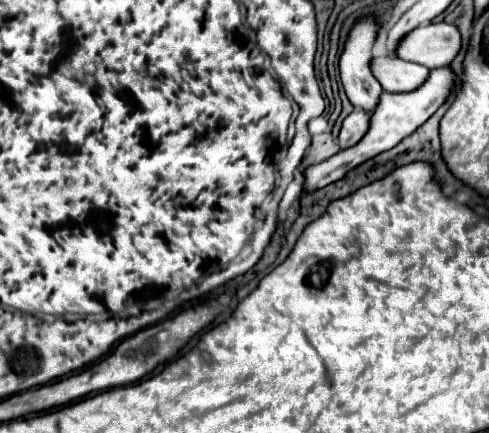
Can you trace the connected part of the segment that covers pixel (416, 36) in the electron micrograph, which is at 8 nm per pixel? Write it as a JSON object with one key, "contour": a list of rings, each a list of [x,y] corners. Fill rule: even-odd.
{"contour":[[[428,23],[412,29],[398,43],[396,55],[428,69],[446,67],[460,51],[460,33],[448,23]]]}

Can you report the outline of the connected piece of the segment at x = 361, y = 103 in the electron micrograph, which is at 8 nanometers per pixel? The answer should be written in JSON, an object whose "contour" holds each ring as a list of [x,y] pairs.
{"contour":[[[366,17],[366,19],[360,19],[350,35],[348,35],[348,41],[346,41],[346,47],[344,47],[344,53],[340,57],[340,79],[342,79],[342,85],[344,85],[344,93],[346,97],[350,99],[350,103],[356,107],[356,109],[362,109],[366,111],[368,115],[374,113],[376,105],[378,105],[378,97],[382,93],[382,87],[380,83],[372,77],[372,71],[368,69],[368,61],[372,59],[372,45],[378,37],[378,25],[376,25],[376,19],[374,17]]]}

